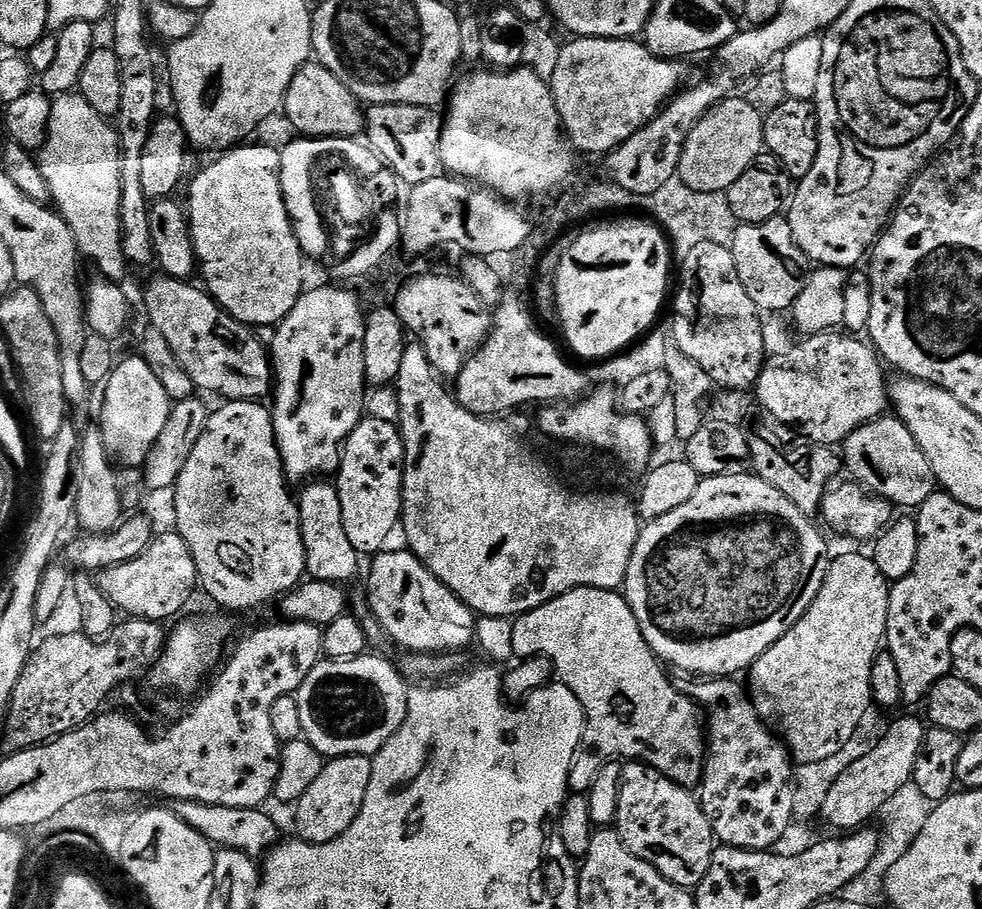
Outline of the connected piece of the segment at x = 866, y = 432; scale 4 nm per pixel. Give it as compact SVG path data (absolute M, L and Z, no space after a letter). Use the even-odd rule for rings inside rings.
M885 414L879 420L871 420L868 424L864 424L858 430L851 432L842 445L842 464L846 472L852 475L849 477L855 483L872 495L887 500L897 509L919 509L920 504L926 502L926 498L930 498L938 488L936 475L932 473L932 467L926 454L922 454L918 442L914 442L914 434L910 434L910 430L905 424L892 414Z

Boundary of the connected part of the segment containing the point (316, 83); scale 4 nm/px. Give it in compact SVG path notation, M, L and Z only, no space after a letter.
M319 62L303 64L298 74L294 74L284 95L282 112L304 138L356 138L366 128L366 112L360 101Z

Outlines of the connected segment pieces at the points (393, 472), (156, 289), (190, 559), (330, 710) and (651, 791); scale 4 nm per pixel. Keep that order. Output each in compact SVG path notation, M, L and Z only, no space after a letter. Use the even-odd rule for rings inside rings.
M367 417L354 426L344 441L340 467L334 476L338 502L342 502L342 526L350 546L364 558L385 551L392 531L397 531L404 511L404 439L390 421Z
M163 274L156 276L144 296L149 325L161 331L197 389L218 394L230 402L254 402L267 397L274 373L269 351L254 336L255 331L229 315L199 285Z
M179 531L164 532L153 535L150 546L138 554L130 562L122 562L113 568L107 568L99 573L98 583L102 594L114 605L125 617L135 618L137 620L158 620L168 622L171 616L179 617L180 611L184 608L184 603L192 596L192 591L197 591L198 577L196 575L196 563L194 554L190 554L190 546L186 540L180 537Z
M365 654L353 660L321 659L319 664L310 670L302 686L294 693L298 702L298 714L302 717L303 739L318 750L326 758L338 756L370 756L382 750L388 744L408 713L408 694L410 684L402 675L401 669L396 668L388 660L380 656Z
M628 762L623 765L614 828L627 848L638 854L638 858L650 862L658 874L679 888L699 888L702 878L706 878L706 870L710 870L714 837L699 799L648 764Z

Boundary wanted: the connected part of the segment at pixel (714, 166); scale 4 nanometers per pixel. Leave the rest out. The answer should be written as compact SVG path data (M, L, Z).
M721 100L715 108L703 116L690 130L690 138L686 138L686 146L682 150L679 177L696 192L727 193L728 188L747 168L757 163L756 155L765 151L764 116L754 110L753 101Z

